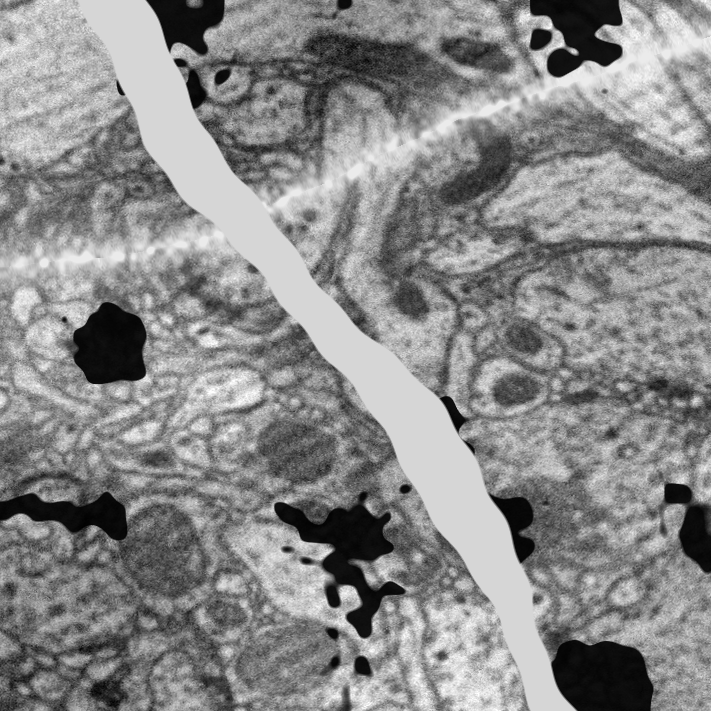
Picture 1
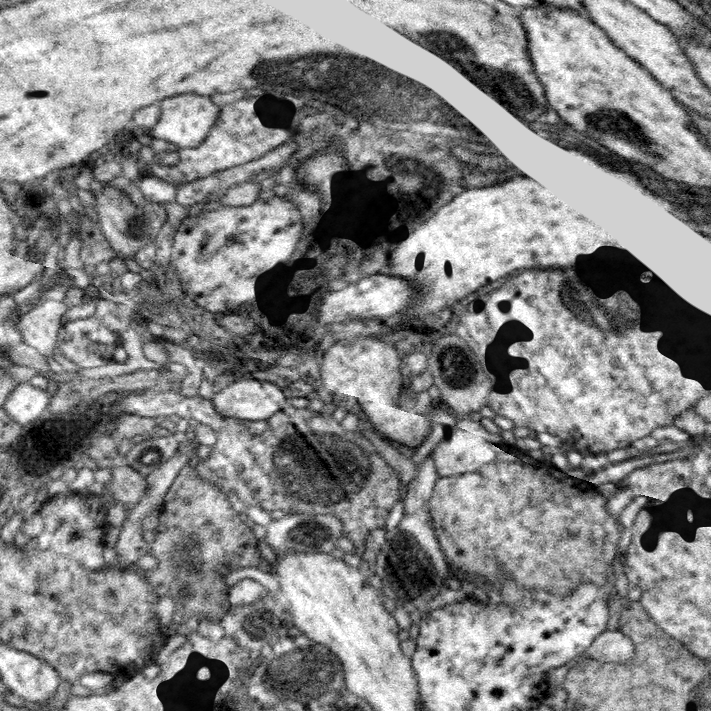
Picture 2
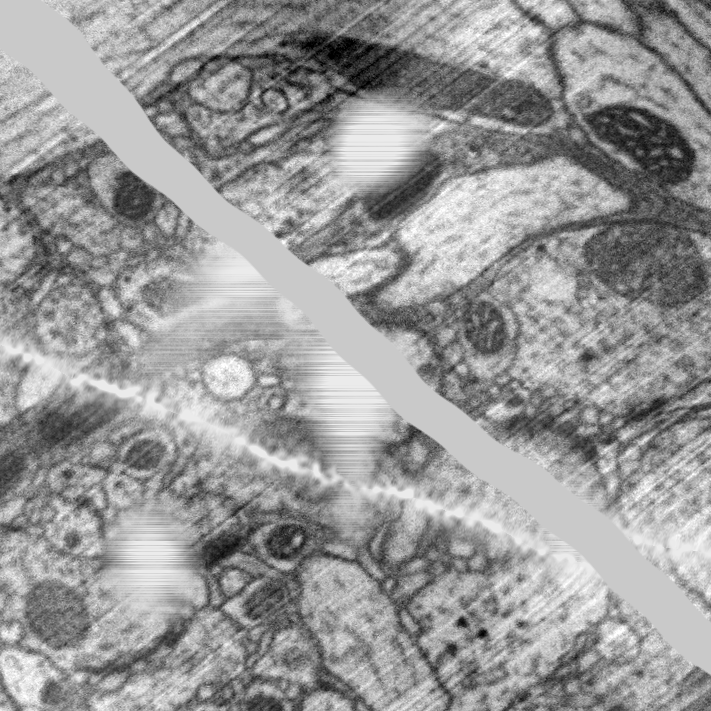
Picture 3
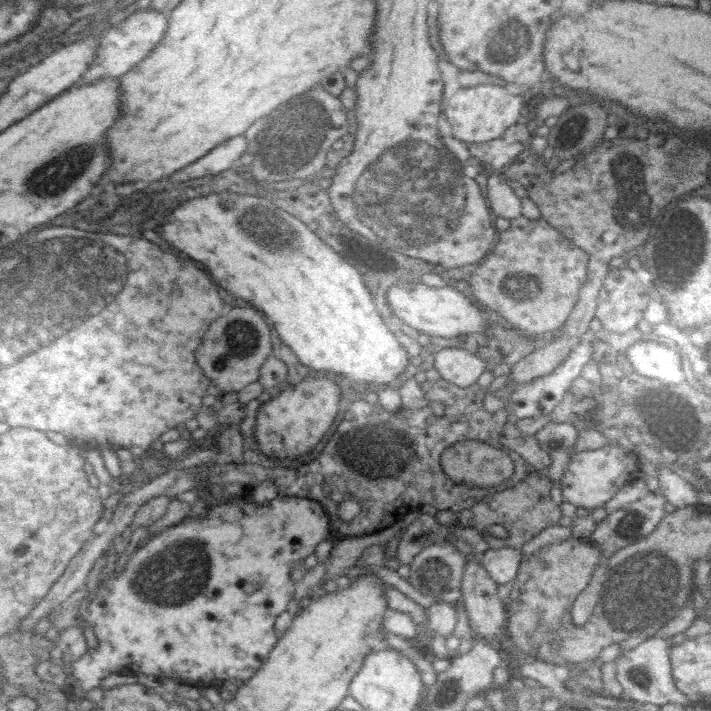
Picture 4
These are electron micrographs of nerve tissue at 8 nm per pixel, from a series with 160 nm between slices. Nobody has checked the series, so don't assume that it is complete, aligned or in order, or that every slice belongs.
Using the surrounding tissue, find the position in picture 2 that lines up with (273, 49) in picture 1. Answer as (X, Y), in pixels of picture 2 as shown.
(235, 77)

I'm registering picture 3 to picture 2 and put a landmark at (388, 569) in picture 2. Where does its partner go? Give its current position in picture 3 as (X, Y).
(384, 557)

